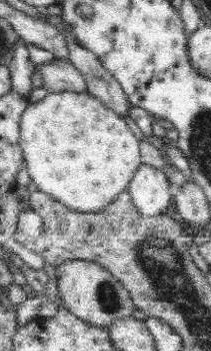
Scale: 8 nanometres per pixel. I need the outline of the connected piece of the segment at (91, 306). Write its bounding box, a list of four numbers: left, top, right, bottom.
[55,260,137,328]

